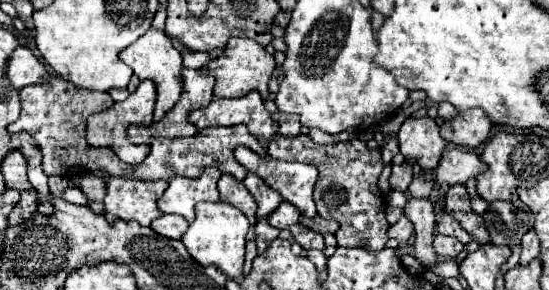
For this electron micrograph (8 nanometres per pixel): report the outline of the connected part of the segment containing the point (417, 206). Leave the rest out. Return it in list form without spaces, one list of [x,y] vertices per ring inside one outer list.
[[[409,197],[403,211],[405,211],[405,217],[415,225],[413,255],[423,265],[439,261],[439,257],[433,251],[433,239],[435,239],[435,227],[437,227],[437,211],[433,201]]]

